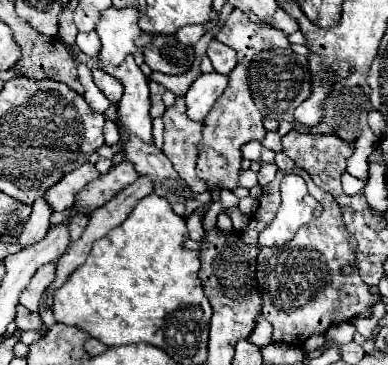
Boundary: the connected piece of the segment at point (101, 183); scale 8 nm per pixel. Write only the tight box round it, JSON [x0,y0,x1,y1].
[75,160,137,212]

